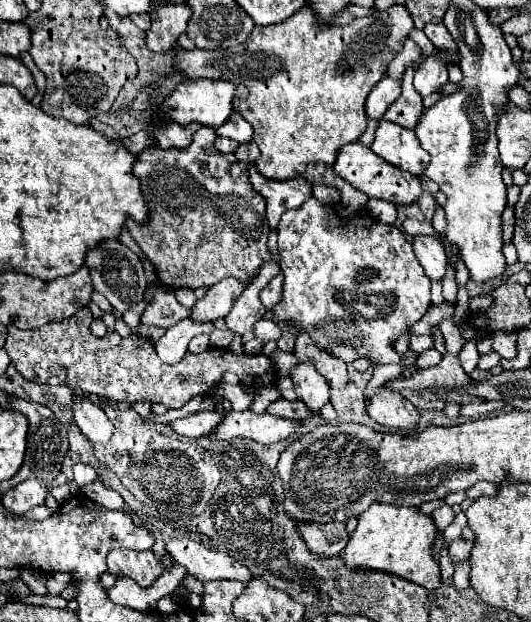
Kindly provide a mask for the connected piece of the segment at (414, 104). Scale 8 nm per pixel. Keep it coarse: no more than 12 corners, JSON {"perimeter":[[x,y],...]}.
{"perimeter":[[413,67],[403,77],[403,93],[383,119],[415,129],[421,95],[413,87]]}

